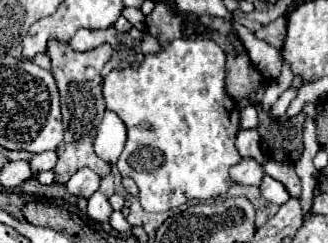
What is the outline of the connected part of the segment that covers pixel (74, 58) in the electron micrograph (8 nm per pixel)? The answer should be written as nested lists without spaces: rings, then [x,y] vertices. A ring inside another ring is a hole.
[[[49,42],[47,56],[51,58],[53,64],[53,78],[57,80],[59,94],[61,94],[61,114],[63,114],[63,126],[65,126],[65,138],[57,146],[57,156],[59,162],[55,166],[55,182],[65,184],[79,168],[87,166],[93,172],[97,172],[101,178],[105,178],[111,172],[111,166],[103,162],[95,150],[93,150],[93,140],[95,140],[95,130],[103,118],[105,112],[105,100],[101,94],[101,68],[105,62],[111,58],[111,46],[103,44],[95,50],[89,50],[87,54],[79,54],[71,50],[67,42]]]

